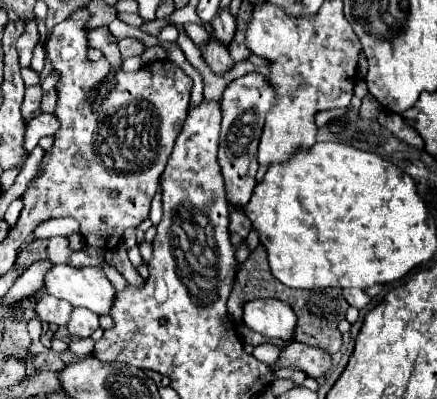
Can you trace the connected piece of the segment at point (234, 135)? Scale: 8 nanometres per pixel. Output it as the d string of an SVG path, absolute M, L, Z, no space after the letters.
M246 73L238 79L234 79L222 99L222 133L220 133L220 151L218 151L218 161L222 165L222 177L226 183L226 197L228 203L244 207L248 199L252 197L252 189L256 185L256 171L258 171L258 161L256 161L256 151L258 151L258 141L262 135L262 127L266 121L266 113L274 107L274 87L270 87L268 79L262 77L260 73Z

